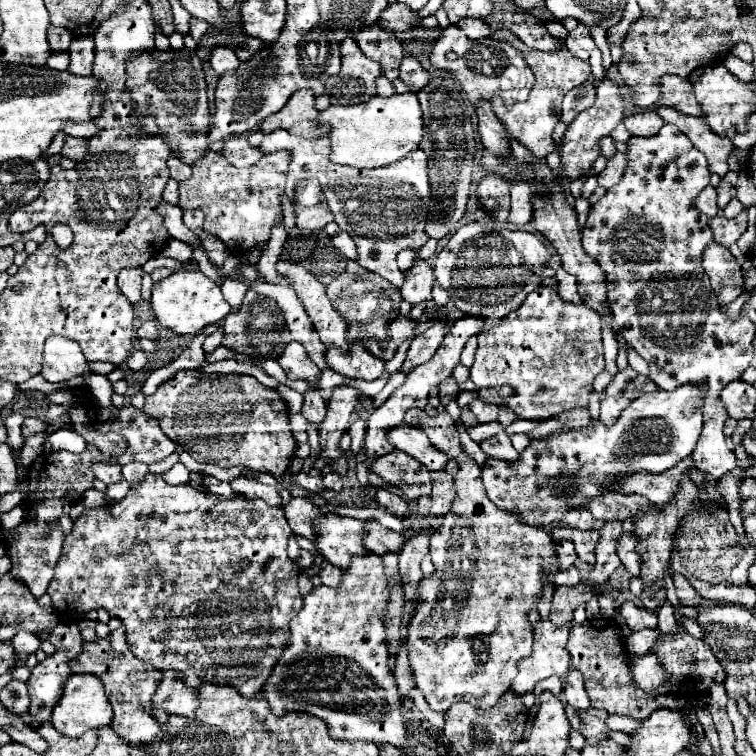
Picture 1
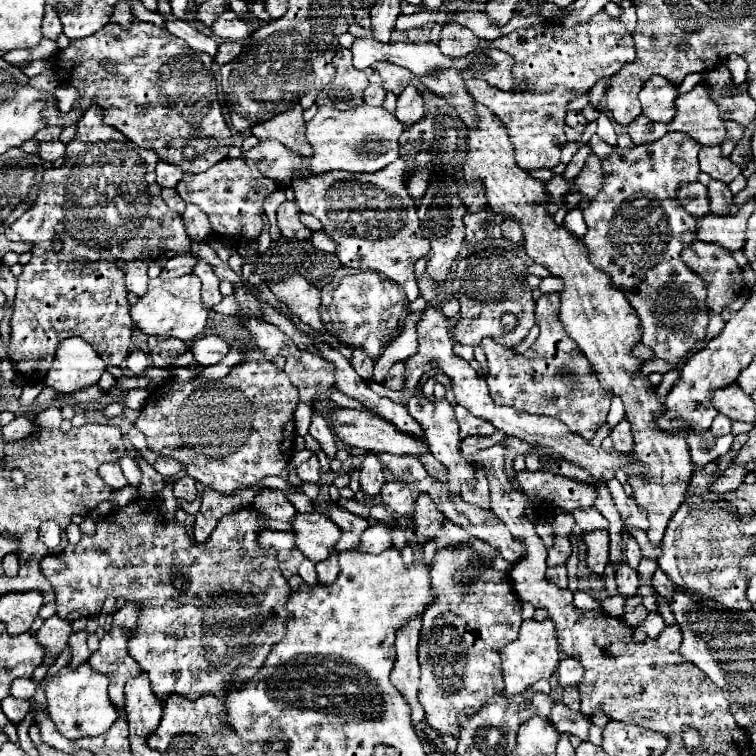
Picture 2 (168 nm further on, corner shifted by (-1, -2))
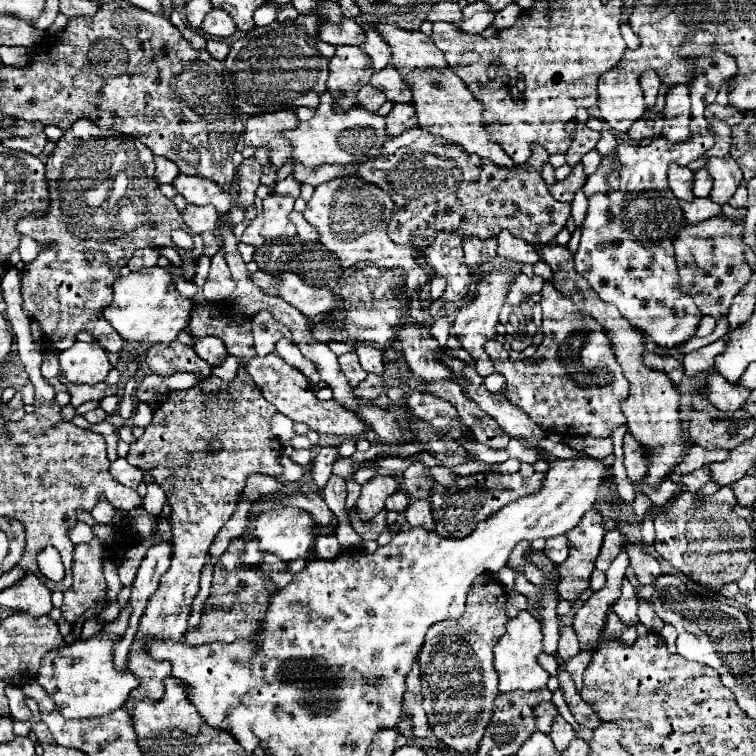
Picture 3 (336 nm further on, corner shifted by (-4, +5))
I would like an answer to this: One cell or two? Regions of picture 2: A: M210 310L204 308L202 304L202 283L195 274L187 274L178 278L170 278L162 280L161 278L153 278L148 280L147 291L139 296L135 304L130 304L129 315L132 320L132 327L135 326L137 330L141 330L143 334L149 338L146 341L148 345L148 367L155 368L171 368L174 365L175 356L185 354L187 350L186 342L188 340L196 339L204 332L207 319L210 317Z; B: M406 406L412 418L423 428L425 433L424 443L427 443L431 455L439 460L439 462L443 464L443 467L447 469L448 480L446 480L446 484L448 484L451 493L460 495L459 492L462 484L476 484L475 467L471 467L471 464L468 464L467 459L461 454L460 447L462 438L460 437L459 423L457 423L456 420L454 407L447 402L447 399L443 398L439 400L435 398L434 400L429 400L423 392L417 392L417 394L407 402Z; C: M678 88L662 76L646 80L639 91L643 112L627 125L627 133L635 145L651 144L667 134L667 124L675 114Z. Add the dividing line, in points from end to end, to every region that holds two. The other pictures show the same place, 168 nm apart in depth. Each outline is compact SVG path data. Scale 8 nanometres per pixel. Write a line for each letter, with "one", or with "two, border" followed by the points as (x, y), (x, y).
A: two, border (149, 337), (155, 336), (162, 339), (178, 338), (185, 342)
B: one
C: two, border (642, 114), (654, 120), (666, 124)

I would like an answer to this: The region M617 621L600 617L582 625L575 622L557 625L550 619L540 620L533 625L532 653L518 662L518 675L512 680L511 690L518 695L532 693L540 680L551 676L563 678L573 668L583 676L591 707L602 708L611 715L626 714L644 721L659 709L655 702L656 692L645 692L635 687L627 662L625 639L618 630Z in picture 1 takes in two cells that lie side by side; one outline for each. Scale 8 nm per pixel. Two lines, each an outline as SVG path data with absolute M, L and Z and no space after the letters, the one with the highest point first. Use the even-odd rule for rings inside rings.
M600 617L584 624L571 622L567 649L571 656L571 667L583 676L586 693L591 707L602 708L611 715L626 714L644 721L652 712L659 709L655 702L656 692L637 689L631 677L625 639L618 630L618 620Z
M540 620L533 625L533 649L530 656L522 658L518 662L518 675L512 680L511 690L518 694L524 695L532 693L536 684L540 680L546 680L551 676L565 677L568 671L571 670L571 656L567 649L567 642L571 630L571 623L564 625L553 624L549 620Z

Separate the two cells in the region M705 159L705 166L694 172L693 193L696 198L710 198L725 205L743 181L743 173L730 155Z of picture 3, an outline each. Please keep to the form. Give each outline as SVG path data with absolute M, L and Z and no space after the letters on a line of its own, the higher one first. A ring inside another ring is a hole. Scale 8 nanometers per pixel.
M705 157L705 167L714 180L710 199L718 205L725 205L743 181L743 173L738 163L730 157Z
M706 167L694 172L693 193L696 198L710 198L714 180L709 175Z

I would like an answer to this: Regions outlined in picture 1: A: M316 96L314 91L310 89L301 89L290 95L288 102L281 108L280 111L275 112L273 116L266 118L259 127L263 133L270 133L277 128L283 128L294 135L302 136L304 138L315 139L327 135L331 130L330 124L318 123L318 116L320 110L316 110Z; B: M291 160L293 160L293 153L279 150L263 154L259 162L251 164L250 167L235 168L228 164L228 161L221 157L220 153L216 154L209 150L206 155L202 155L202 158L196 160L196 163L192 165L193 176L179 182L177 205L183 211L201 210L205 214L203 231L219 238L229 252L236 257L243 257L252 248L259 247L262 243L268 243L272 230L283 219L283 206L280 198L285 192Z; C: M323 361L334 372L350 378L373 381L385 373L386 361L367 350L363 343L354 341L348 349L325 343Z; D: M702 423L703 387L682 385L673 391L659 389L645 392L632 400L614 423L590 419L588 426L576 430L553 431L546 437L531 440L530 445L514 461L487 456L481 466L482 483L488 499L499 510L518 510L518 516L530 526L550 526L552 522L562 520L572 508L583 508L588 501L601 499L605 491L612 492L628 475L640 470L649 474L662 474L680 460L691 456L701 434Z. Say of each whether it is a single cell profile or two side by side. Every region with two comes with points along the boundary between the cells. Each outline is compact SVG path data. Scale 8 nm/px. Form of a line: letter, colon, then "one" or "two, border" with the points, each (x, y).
A: one
B: one
C: one
D: one

